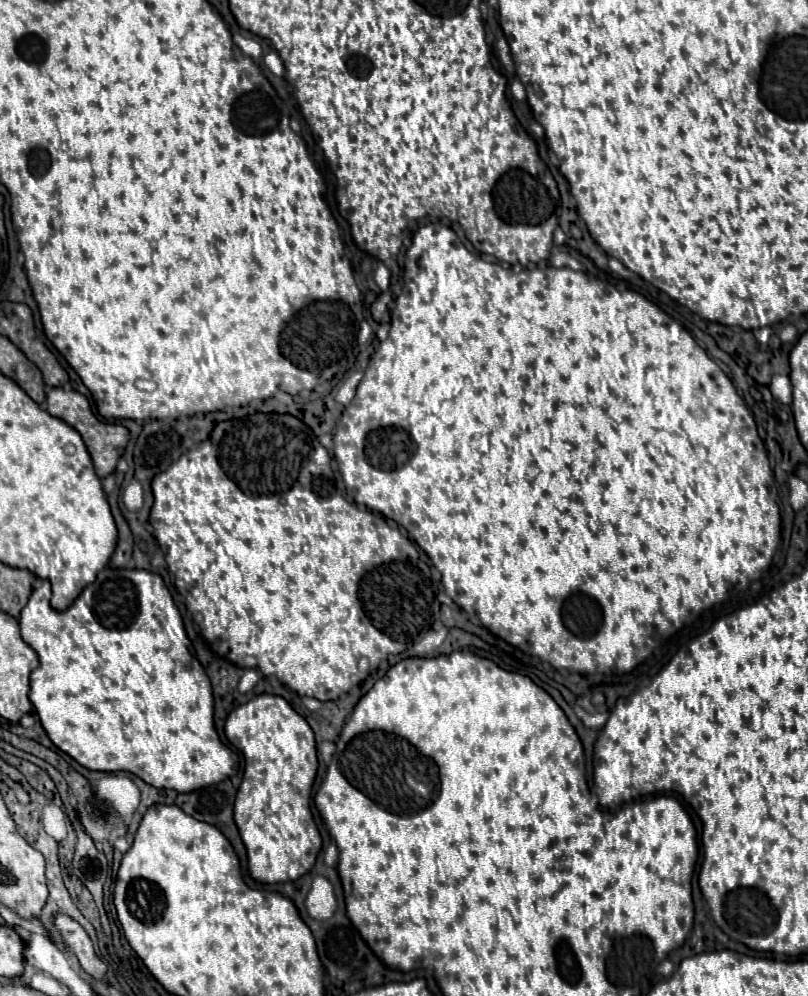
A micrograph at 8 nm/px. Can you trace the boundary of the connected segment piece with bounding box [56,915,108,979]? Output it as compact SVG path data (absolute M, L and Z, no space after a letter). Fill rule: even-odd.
M66 915L56 917L56 927L60 929L60 933L62 933L64 941L68 943L68 947L72 947L72 951L78 957L84 971L90 973L94 979L104 979L108 967L94 953L94 945L90 941L88 933L84 931L84 927L80 923L76 923L74 919L66 917Z

